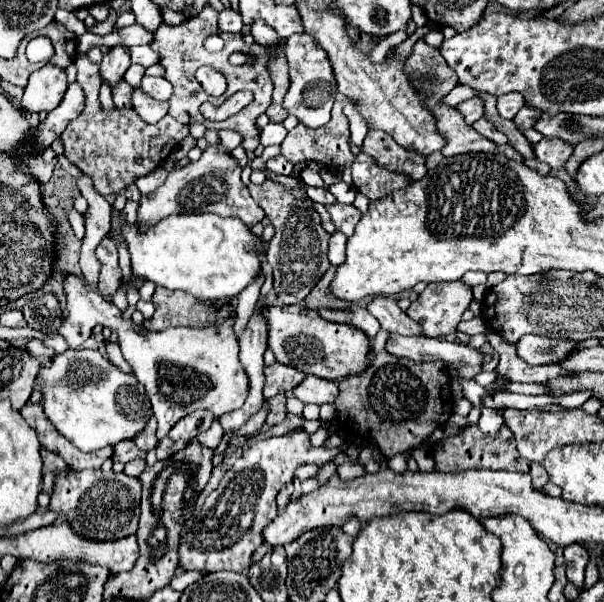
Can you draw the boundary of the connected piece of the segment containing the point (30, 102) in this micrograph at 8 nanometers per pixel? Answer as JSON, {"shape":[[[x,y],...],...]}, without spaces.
{"shape":[[[46,63],[44,67],[30,75],[22,97],[22,109],[48,113],[62,101],[66,87],[68,87],[66,73],[56,65]]]}

